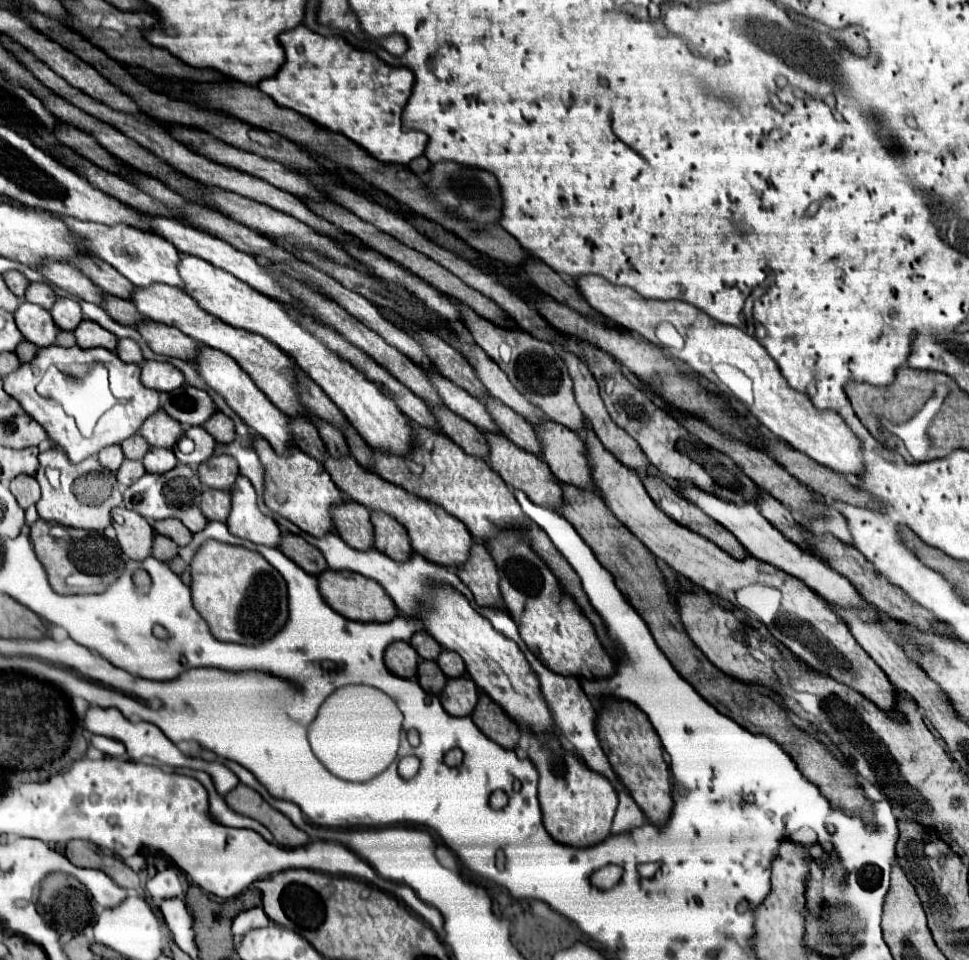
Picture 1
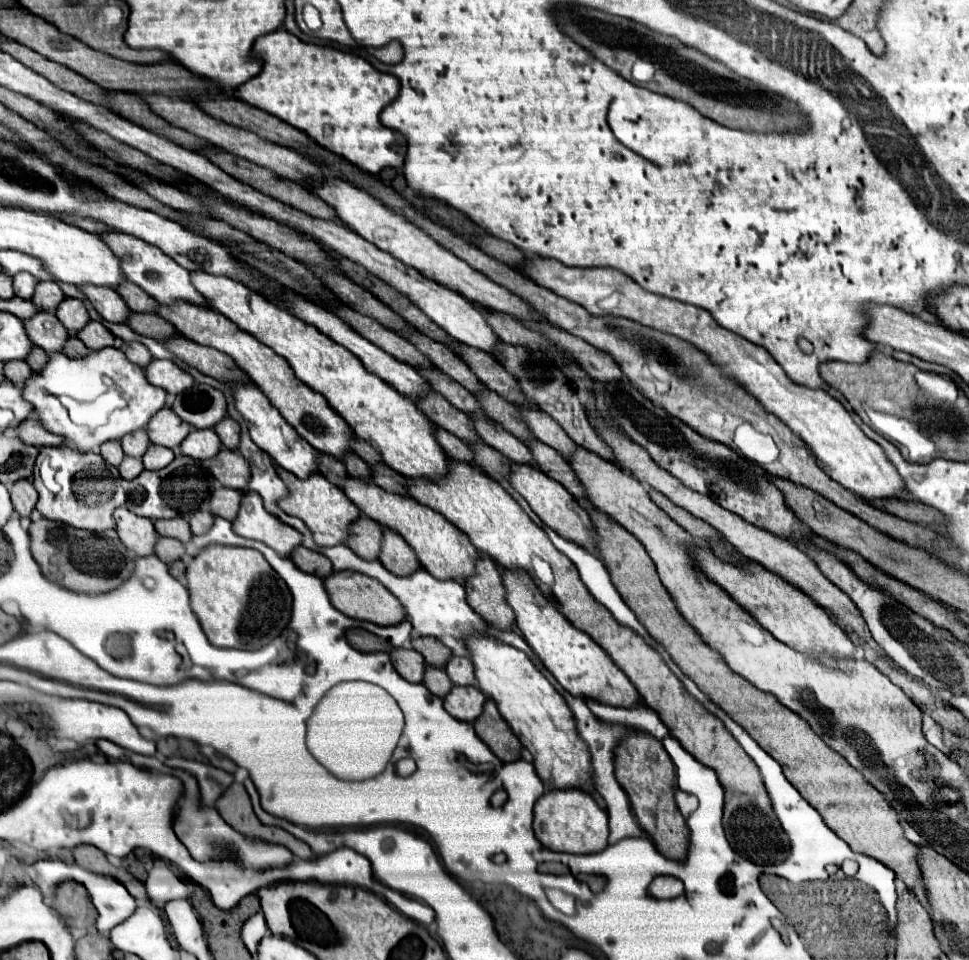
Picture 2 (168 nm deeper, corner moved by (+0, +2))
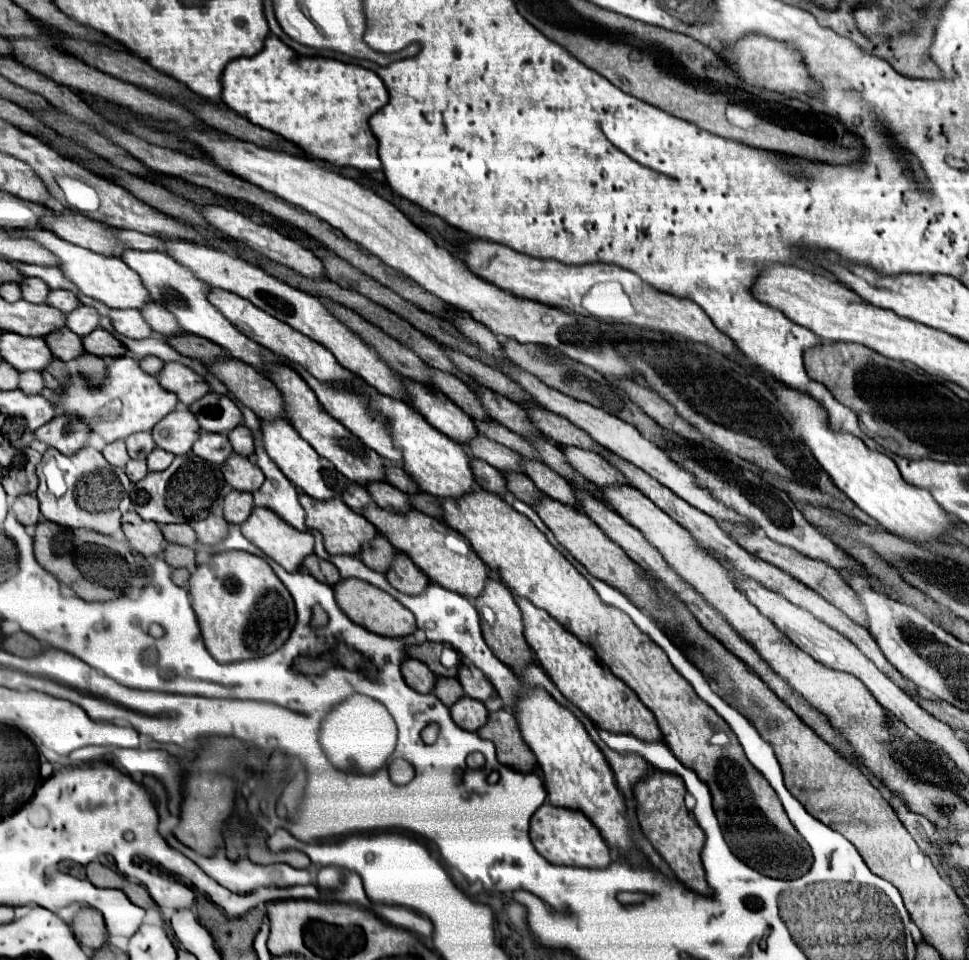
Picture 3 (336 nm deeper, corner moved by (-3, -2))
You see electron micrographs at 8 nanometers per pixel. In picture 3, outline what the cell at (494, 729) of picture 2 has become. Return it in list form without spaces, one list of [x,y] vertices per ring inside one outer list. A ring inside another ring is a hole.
[[[506,708],[496,710],[488,716],[486,726],[482,726],[476,732],[480,738],[494,742],[498,762],[514,768],[516,772],[532,772],[536,766],[536,756],[528,748],[528,744],[522,740],[518,722],[514,714]]]

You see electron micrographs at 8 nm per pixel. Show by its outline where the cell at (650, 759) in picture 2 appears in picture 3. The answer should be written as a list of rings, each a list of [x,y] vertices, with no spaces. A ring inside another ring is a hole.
[[[652,772],[642,782],[638,782],[638,786],[634,788],[634,794],[638,800],[636,816],[640,822],[640,828],[644,836],[652,842],[656,852],[668,862],[668,866],[676,872],[678,880],[686,884],[686,888],[690,888],[696,894],[712,896],[714,892],[706,882],[702,860],[700,860],[700,852],[702,852],[706,836],[704,836],[704,830],[698,826],[698,822],[692,818],[692,814],[688,812],[688,808],[684,806],[686,788],[682,778],[674,774],[664,774],[664,772]]]

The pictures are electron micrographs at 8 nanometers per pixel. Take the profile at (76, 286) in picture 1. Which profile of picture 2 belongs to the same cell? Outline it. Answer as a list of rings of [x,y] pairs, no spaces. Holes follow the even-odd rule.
[[[85,284],[79,290],[89,298],[93,308],[105,320],[109,320],[109,322],[125,322],[127,320],[129,308],[113,288],[99,288],[99,286],[93,286],[93,284]]]

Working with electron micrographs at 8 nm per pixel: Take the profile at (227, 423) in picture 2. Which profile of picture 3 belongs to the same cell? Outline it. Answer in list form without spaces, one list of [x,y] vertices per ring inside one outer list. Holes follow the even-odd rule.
[[[236,426],[230,434],[228,434],[232,448],[236,454],[242,456],[252,456],[254,454],[254,440],[252,440],[252,432],[246,426]]]

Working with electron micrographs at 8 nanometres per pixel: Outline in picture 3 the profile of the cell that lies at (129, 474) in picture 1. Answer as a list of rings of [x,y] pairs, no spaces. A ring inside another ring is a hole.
[[[130,460],[124,470],[126,470],[126,474],[132,482],[138,482],[148,474],[148,466],[146,466],[144,460]]]

